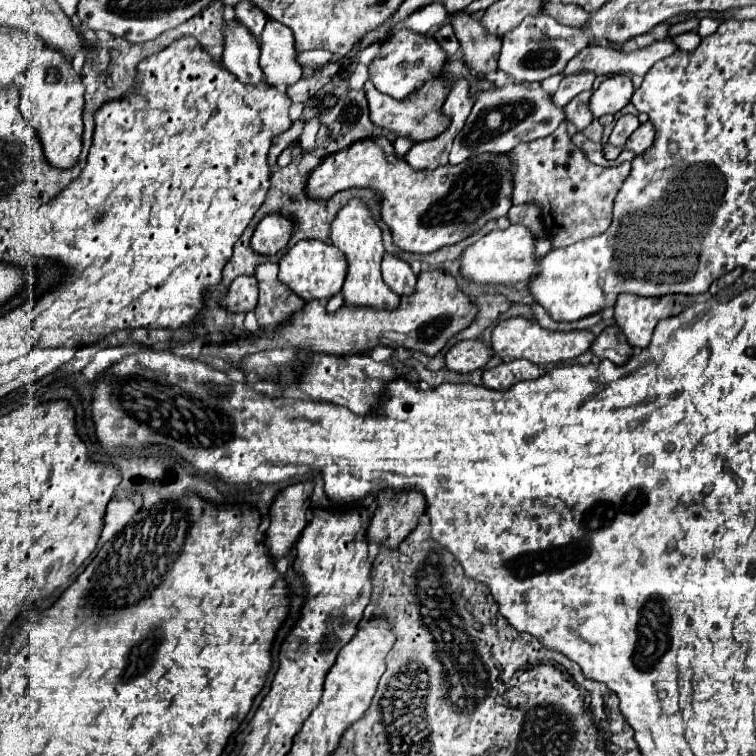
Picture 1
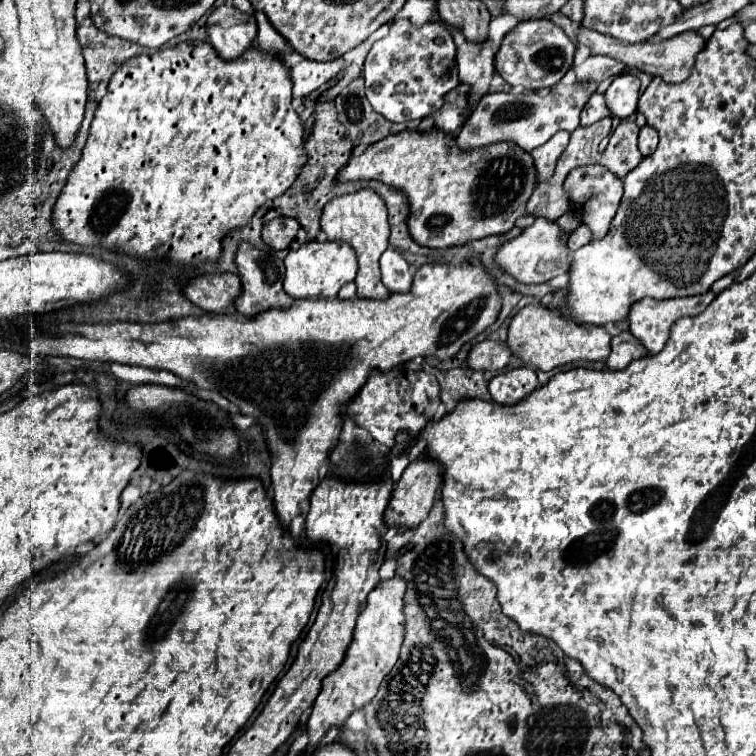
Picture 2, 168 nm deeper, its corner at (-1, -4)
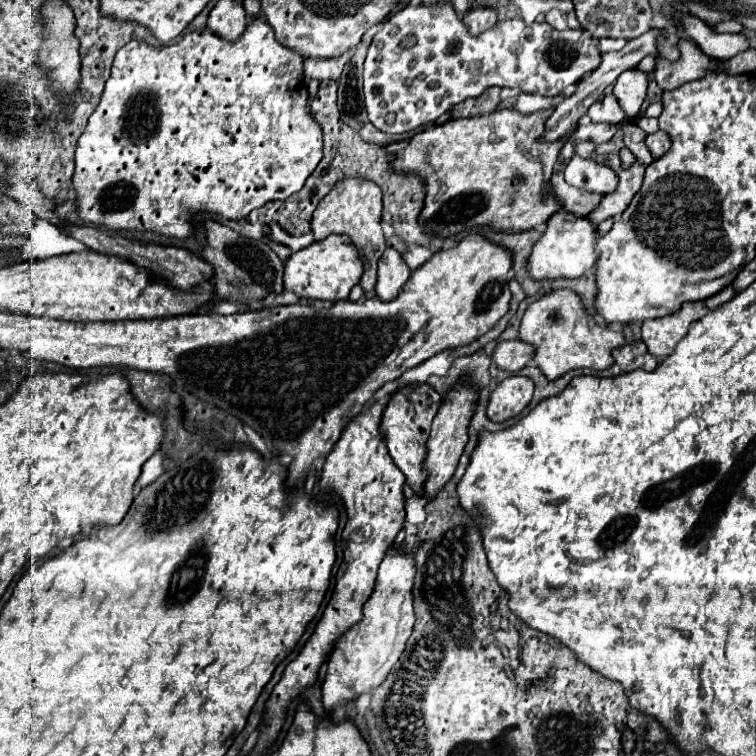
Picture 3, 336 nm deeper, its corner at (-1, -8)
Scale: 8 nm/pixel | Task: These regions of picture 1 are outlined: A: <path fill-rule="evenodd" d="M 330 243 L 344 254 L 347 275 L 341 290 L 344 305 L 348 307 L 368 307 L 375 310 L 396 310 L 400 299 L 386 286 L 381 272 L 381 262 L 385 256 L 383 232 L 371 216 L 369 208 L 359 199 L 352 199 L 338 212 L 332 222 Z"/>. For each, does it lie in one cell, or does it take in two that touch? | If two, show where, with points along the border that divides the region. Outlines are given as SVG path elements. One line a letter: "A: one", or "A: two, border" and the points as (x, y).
A: one

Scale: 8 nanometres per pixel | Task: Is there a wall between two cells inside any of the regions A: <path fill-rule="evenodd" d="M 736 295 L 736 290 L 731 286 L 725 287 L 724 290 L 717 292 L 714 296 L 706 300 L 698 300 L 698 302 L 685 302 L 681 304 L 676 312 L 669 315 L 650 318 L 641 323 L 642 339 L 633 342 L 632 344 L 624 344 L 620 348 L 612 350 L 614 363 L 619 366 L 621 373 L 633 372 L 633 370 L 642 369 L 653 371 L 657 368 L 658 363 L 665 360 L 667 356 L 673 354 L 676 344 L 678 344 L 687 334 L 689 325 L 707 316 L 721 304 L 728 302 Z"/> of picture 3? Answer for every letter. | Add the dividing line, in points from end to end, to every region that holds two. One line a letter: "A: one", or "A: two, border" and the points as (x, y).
A: two, border (642, 339), (647, 351), (657, 363)

